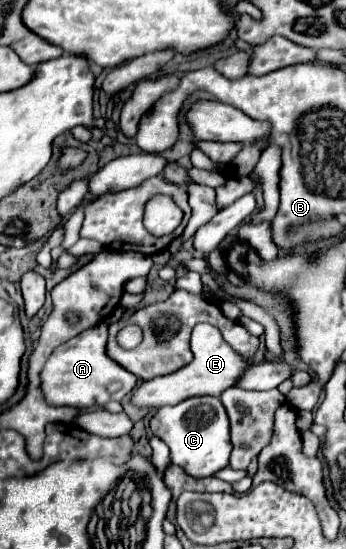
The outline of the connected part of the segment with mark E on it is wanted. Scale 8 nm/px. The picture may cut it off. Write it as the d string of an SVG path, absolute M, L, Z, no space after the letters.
M196 324L194 326L192 354L194 354L194 360L188 366L180 368L178 372L152 378L152 380L146 380L140 386L136 386L132 390L130 402L138 408L162 408L166 404L178 404L192 396L218 396L220 392L224 392L226 388L230 388L236 382L236 378L240 376L240 370L250 366L248 360L242 360L224 342L224 338L220 336L220 330L216 330L216 326L212 326L212 324Z

